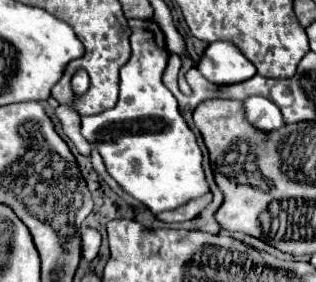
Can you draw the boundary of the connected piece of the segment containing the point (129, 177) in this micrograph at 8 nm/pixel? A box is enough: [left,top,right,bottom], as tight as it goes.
[81,19,209,213]

